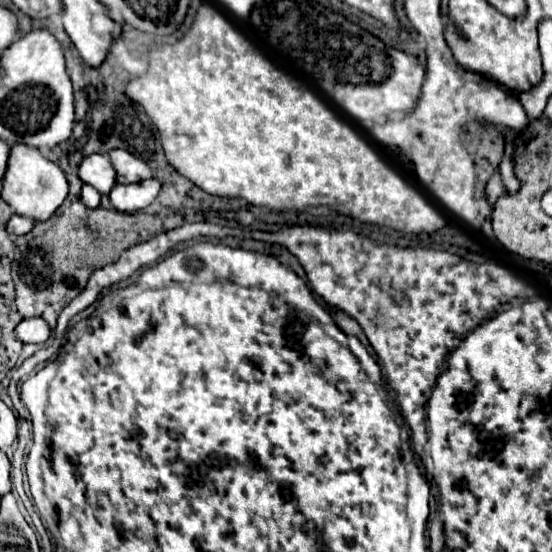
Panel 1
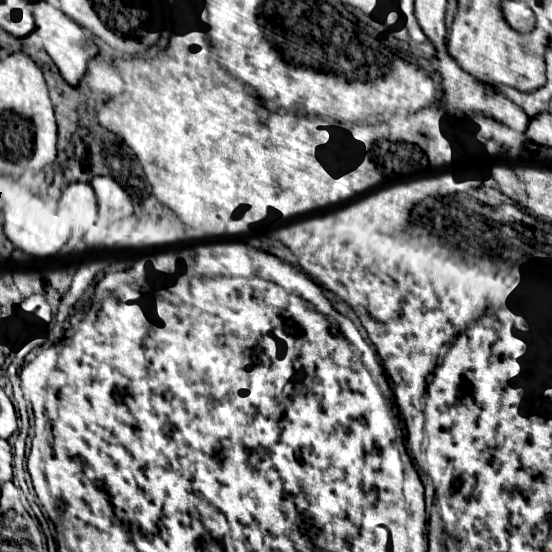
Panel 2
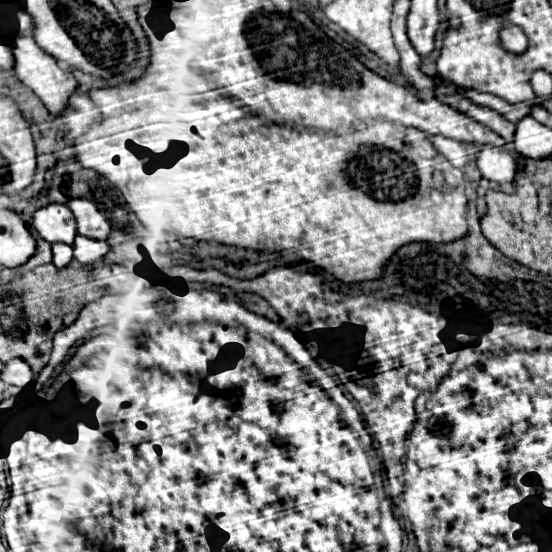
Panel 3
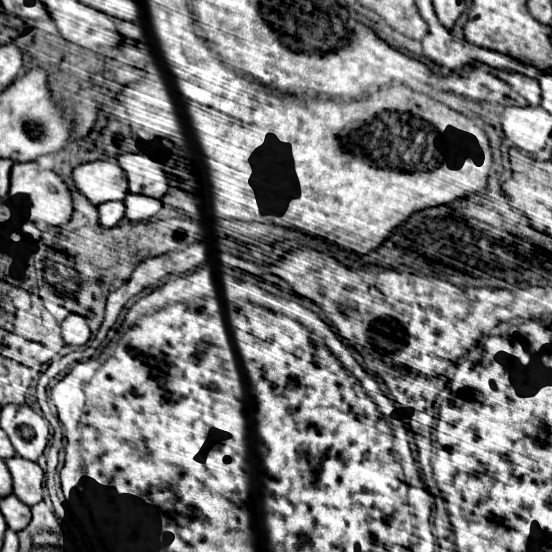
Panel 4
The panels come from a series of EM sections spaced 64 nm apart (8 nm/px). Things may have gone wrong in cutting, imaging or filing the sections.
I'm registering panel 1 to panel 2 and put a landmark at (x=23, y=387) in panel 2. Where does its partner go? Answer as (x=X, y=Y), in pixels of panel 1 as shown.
(x=25, y=399)

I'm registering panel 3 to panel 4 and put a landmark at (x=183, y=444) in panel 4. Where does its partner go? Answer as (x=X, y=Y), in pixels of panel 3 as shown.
(x=120, y=473)

